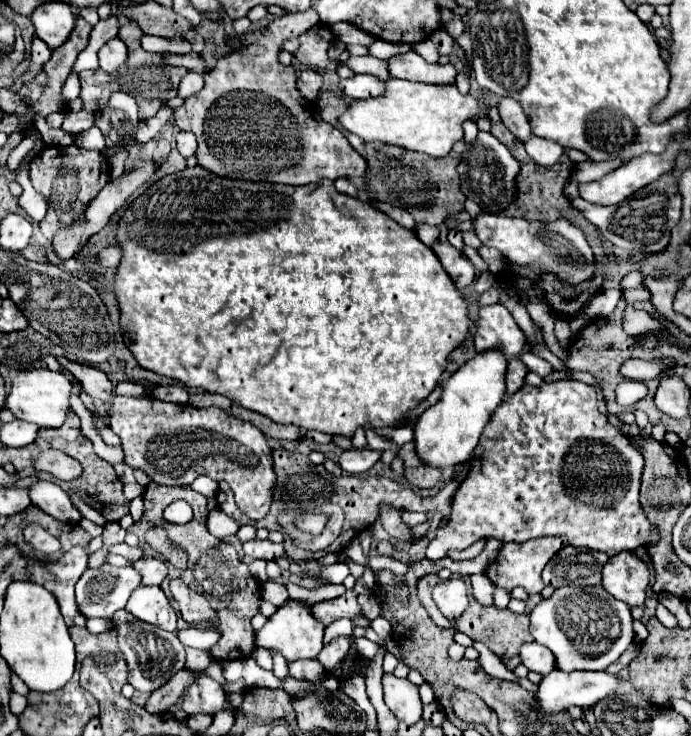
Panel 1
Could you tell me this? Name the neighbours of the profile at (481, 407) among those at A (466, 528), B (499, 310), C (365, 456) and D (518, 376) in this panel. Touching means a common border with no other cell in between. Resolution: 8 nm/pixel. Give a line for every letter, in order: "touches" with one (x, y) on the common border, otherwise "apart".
A: touches (483, 428)
B: touches (490, 349)
C: apart
D: touches (505, 375)

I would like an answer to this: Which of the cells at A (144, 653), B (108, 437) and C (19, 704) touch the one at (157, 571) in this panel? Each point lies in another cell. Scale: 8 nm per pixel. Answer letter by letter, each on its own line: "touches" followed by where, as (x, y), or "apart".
A: apart
B: apart
C: apart

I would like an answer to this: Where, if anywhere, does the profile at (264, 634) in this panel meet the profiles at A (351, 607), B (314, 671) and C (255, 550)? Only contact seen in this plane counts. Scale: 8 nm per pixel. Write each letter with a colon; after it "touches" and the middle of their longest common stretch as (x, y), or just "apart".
A: touches (315, 617)
B: touches (301, 658)
C: apart

